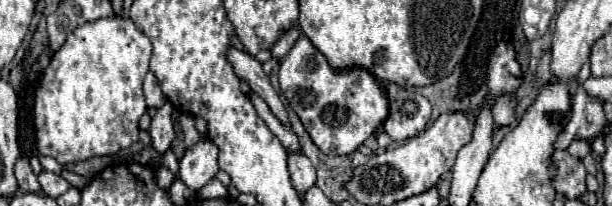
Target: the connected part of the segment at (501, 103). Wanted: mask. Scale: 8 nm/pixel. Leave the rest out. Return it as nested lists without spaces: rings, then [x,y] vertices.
[[[505,94],[505,96],[499,96],[495,100],[495,106],[493,106],[493,118],[495,118],[495,126],[507,126],[515,120],[515,114],[513,114],[513,108],[515,108],[515,98],[511,94]]]

